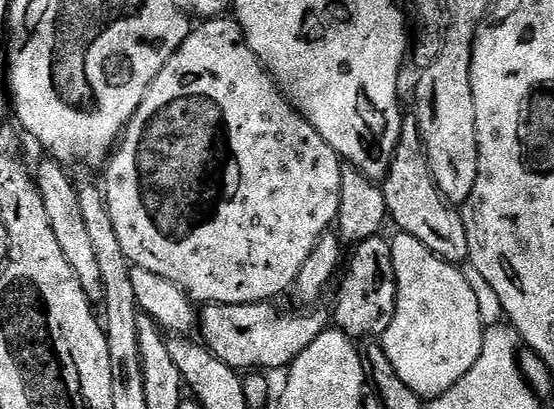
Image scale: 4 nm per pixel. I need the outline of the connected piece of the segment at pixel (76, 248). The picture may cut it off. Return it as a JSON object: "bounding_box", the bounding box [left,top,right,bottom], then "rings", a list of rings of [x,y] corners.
{"bounding_box":[36,156,102,304],"rings":[[[49,156],[43,157],[43,162],[36,169],[36,181],[38,191],[44,200],[44,209],[48,211],[48,220],[52,220],[52,232],[56,232],[56,241],[60,248],[64,248],[64,257],[68,264],[72,264],[72,272],[76,272],[76,280],[80,280],[80,288],[90,297],[91,303],[98,304],[102,302],[102,280],[100,278],[100,263],[96,261],[96,251],[92,248],[88,227],[84,224],[84,215],[80,208],[80,196],[75,179],[70,179],[70,174],[63,163],[57,162],[55,158]]]}

